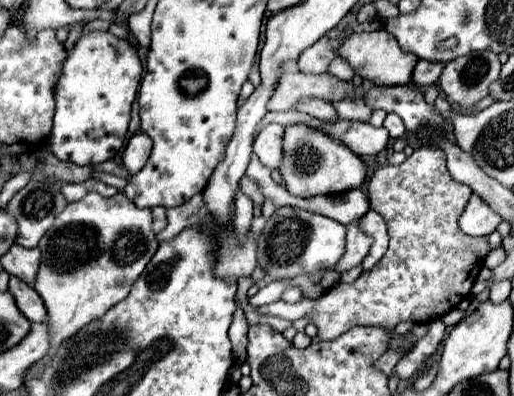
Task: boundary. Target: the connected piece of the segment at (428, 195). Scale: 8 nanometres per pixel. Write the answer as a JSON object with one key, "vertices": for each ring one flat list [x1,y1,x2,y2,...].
{"vertices":[[422,145,418,147,404,163,400,165,384,165,378,167,368,183,368,197,370,205,376,213,380,213,386,221,388,235,390,235,390,247,384,253,384,257,374,265,372,271,362,273,354,283,334,285,328,293,324,293,320,299,304,299,298,303,286,303,286,301,274,301,270,305,262,305,256,311,260,315,274,315,280,319,296,321,304,315,312,317,312,323,318,327,318,339,330,341,340,337,342,333,350,331,356,325,376,325,384,329,394,329,400,321,414,321,414,323,430,323,438,315,446,315,452,311,466,295,470,295,470,289,478,277,478,269,486,253,490,251,486,237,466,237,458,229,458,219,472,195,472,189,468,185,462,185,454,181,446,169,446,155,440,147,434,145]]}

